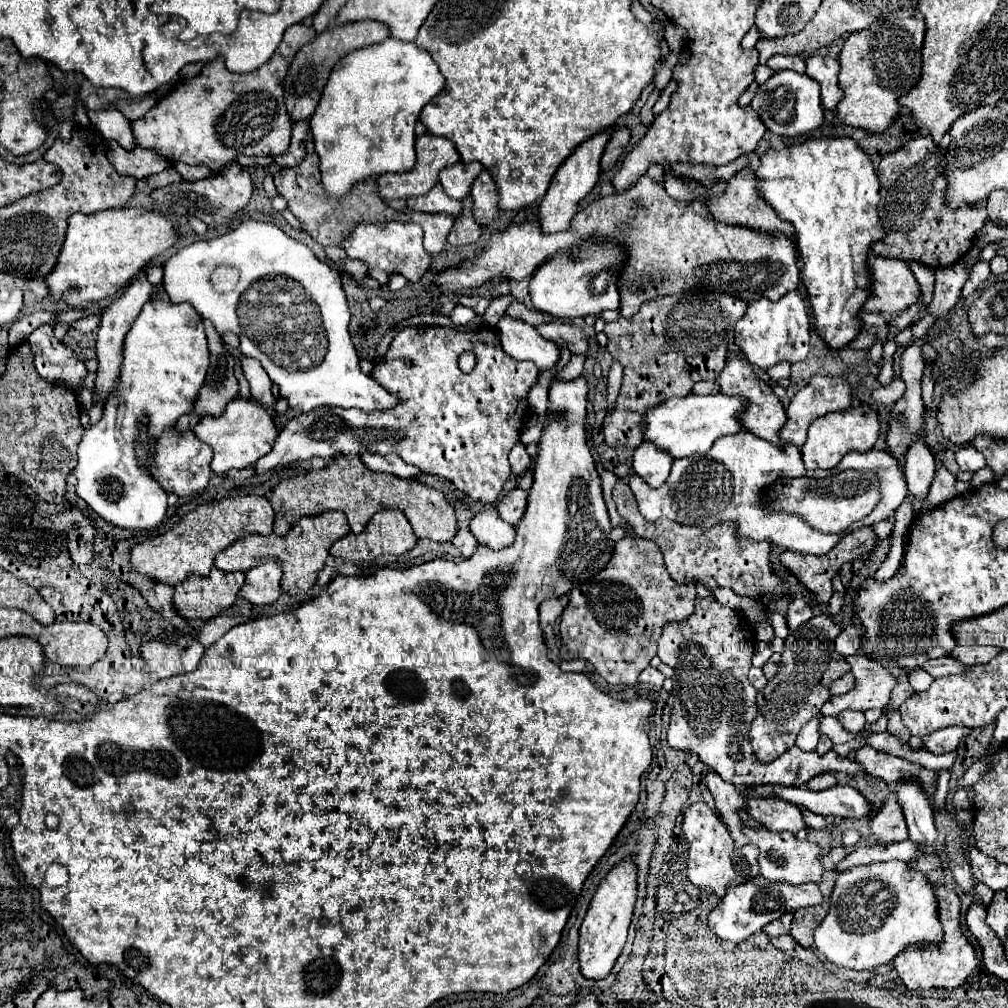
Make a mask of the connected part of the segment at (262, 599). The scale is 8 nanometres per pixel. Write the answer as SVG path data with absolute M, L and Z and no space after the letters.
M275 560L251 568L245 574L245 584L243 584L239 596L257 606L273 604L279 598L279 594L283 592L281 584L279 584L281 574L283 574L283 570L281 570L281 566L277 566Z

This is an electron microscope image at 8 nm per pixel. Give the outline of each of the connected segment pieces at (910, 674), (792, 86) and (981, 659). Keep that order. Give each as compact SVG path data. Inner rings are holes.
M905 670L905 674L907 674L909 684L911 684L911 688L913 688L915 692L923 692L923 690L927 690L927 688L931 686L933 676L931 676L931 674L925 674L923 670ZM923 676L927 676L927 678L929 678L929 684L925 682L925 678L923 678Z
M777 72L769 78L769 82L759 86L759 92L755 94L751 108L761 116L763 124L779 136L801 136L807 132L817 130L823 122L823 108L819 100L819 84L809 78L807 74L797 72Z
M955 646L949 656L957 660L959 664L985 664L989 662L995 654L999 654L999 648L995 646Z

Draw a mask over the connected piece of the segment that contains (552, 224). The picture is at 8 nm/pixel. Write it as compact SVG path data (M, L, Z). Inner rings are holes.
M605 130L603 134L593 136L591 140L585 140L581 146L575 148L575 152L559 166L557 174L551 180L551 186L543 198L543 202L539 204L539 228L543 230L543 234L553 234L559 230L567 230L571 224L571 218L579 212L579 202L593 190L593 186L599 180L601 168L599 168L599 160L601 154L605 150L605 142L607 136L611 134L611 130Z

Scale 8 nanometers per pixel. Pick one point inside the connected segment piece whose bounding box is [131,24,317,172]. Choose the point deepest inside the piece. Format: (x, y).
(210, 119)

